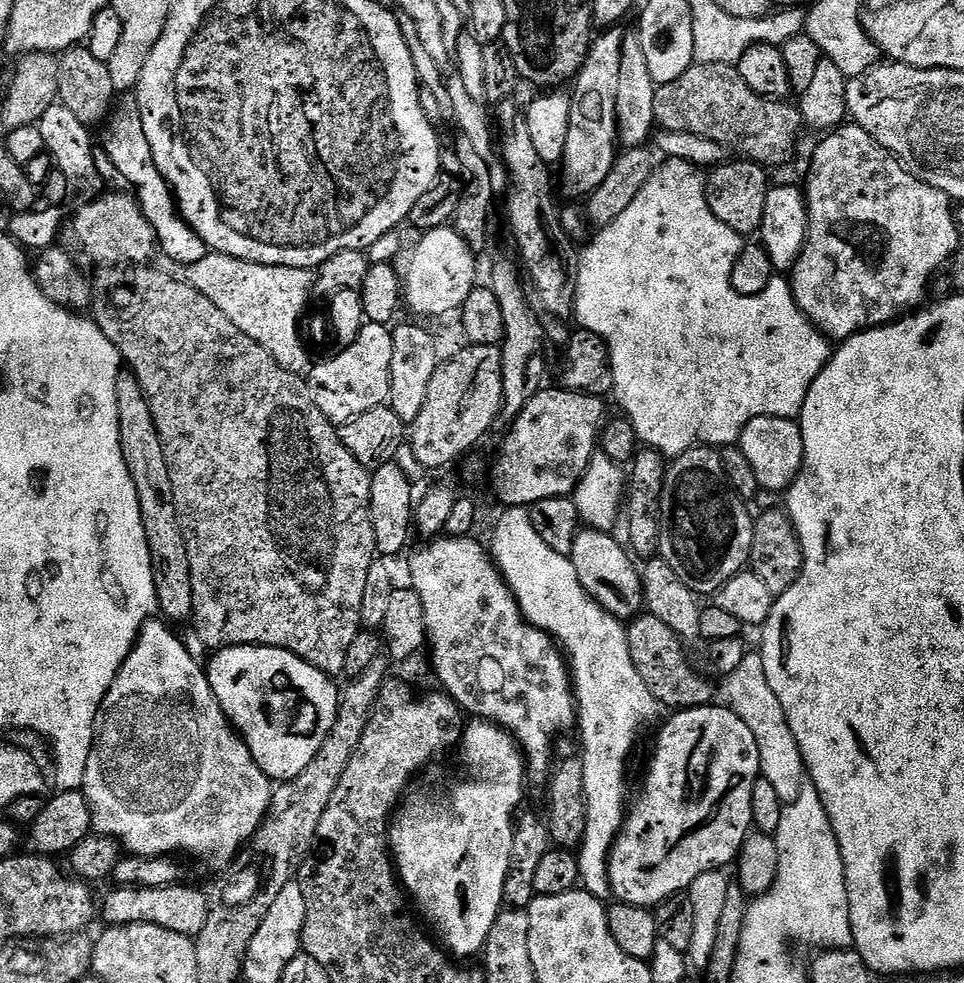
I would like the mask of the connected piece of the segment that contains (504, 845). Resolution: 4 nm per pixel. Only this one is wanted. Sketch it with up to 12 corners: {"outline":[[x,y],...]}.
{"outline":[[497,725],[465,727],[469,780],[405,795],[390,845],[453,957],[501,914],[524,780]]}

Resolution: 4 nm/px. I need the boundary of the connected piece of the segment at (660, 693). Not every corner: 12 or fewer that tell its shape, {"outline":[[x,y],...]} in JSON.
{"outline":[[651,614],[626,631],[633,664],[668,710],[707,707],[714,692],[681,639]]}

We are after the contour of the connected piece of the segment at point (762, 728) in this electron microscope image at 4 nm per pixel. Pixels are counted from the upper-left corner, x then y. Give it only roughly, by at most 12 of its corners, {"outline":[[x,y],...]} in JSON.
{"outline":[[763,655],[727,680],[730,707],[758,742],[761,777],[782,803],[806,769]]}

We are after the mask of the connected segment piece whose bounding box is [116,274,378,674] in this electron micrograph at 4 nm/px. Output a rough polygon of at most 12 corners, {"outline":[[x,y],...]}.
{"outline":[[183,279],[116,347],[211,650],[343,673],[365,469]]}

